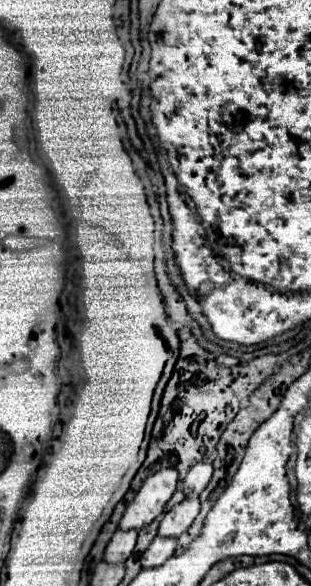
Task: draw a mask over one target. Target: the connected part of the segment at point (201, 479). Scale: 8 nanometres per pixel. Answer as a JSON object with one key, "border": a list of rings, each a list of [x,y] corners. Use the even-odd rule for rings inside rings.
{"border":[[[199,461],[199,463],[195,463],[195,465],[189,469],[189,473],[187,473],[187,477],[183,479],[183,483],[181,483],[183,493],[185,493],[187,497],[197,497],[197,495],[207,487],[207,483],[211,481],[211,475],[213,475],[213,465],[211,465],[209,461]]]}

